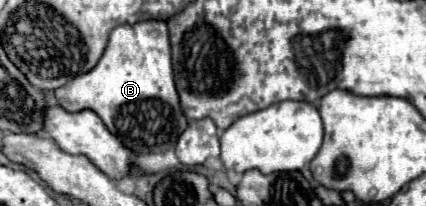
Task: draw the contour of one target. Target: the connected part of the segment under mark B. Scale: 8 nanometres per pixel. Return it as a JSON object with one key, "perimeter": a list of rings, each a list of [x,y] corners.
{"perimeter":[[[144,20],[144,22],[136,22],[134,26],[130,26],[130,24],[120,24],[120,26],[116,26],[116,28],[110,32],[108,46],[106,46],[102,58],[98,60],[98,64],[96,64],[90,72],[80,74],[80,76],[72,78],[68,84],[60,86],[54,94],[56,94],[56,98],[58,98],[58,104],[60,104],[64,110],[68,110],[68,112],[80,112],[80,110],[86,110],[86,108],[88,108],[88,110],[94,110],[94,112],[102,118],[102,122],[106,124],[106,128],[108,128],[126,148],[130,148],[134,154],[148,154],[148,152],[166,152],[166,150],[172,150],[172,148],[176,146],[176,140],[180,138],[180,134],[182,134],[184,128],[188,126],[186,116],[184,116],[184,112],[182,112],[182,108],[180,108],[180,102],[178,102],[176,86],[174,86],[172,60],[170,60],[170,42],[168,42],[168,28],[166,28],[166,22],[162,22],[162,20]]]}

